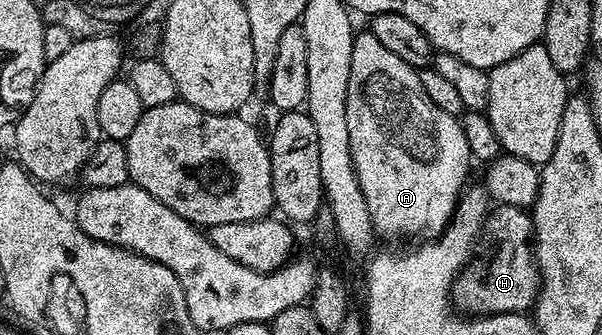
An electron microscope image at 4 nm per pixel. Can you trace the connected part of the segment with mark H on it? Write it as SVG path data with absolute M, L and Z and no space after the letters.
M498 203L490 206L484 230L493 231L501 244L486 263L470 262L453 278L451 302L458 312L478 314L521 313L530 306L535 295L535 264L533 262L533 221L524 207Z

